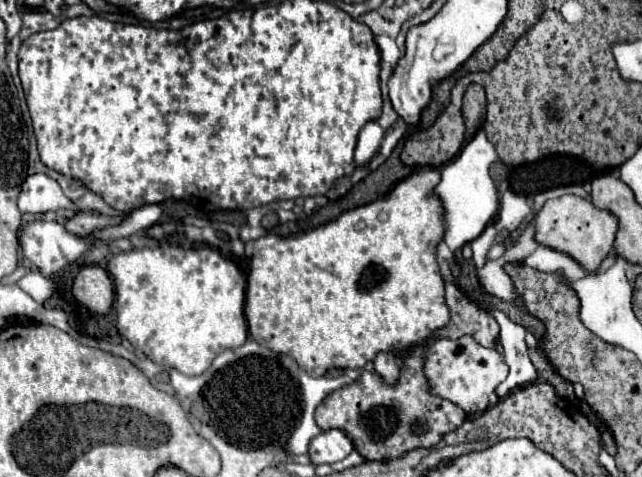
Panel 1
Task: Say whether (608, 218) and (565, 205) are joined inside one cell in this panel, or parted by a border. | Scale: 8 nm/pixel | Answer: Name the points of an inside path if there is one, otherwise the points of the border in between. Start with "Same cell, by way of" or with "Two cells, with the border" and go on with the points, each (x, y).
Same cell, by way of (586, 216)

